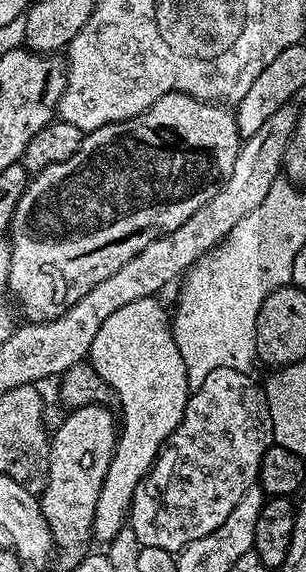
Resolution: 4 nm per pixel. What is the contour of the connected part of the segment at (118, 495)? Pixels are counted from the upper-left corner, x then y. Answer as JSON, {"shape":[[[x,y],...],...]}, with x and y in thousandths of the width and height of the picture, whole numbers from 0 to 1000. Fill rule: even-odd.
{"shape":[[[513,519],[458,523],[428,526],[428,533],[376,540],[376,547],[363,547],[363,554],[350,554],[337,568],[324,568],[324,582],[310,582],[291,605],[284,635],[304,640],[307,652],[382,689],[382,698],[395,703],[382,783],[369,788],[356,818],[337,834],[324,872],[310,876],[297,935],[314,948],[317,942],[330,949],[363,948],[392,932],[395,920],[412,920],[441,855],[500,816],[513,795],[552,767],[552,759],[585,743],[624,689],[611,645],[598,638],[598,624],[585,624],[585,607],[572,603],[556,545],[546,537],[539,544],[520,524]]]}

